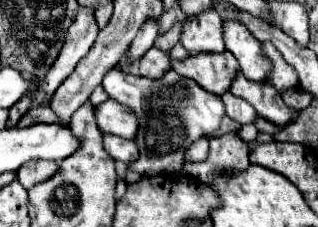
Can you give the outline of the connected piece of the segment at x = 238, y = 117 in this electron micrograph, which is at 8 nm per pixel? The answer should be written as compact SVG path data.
M225 93L221 99L223 99L223 103L225 103L227 115L229 115L233 121L237 121L239 125L255 123L257 113L255 113L255 109L251 109L251 105L247 105L247 101L243 101L241 97L235 97L233 93Z

